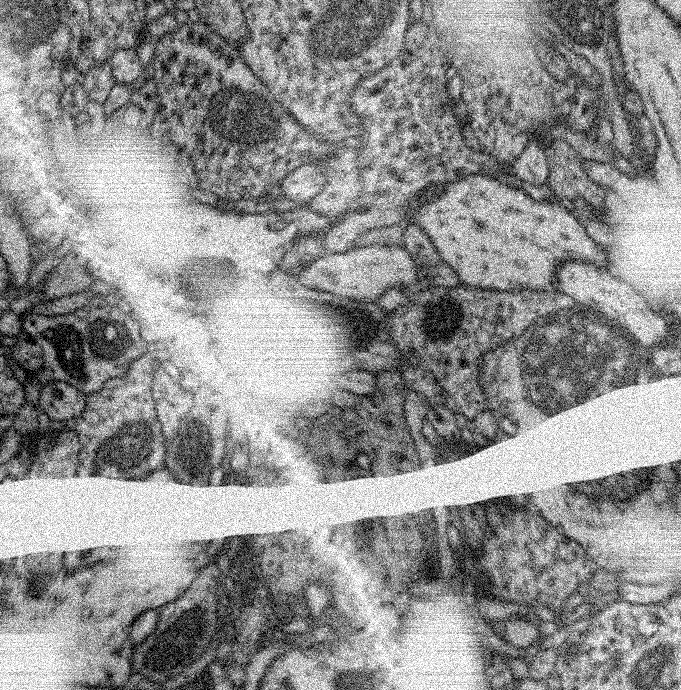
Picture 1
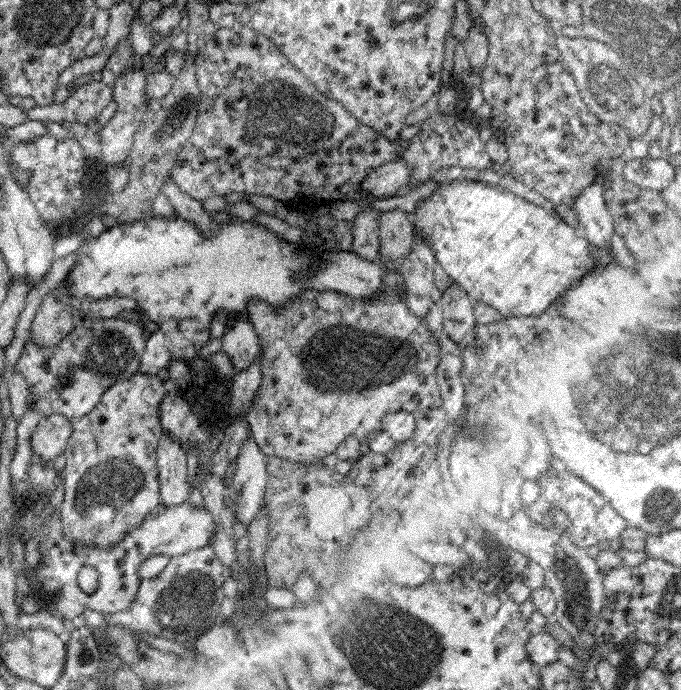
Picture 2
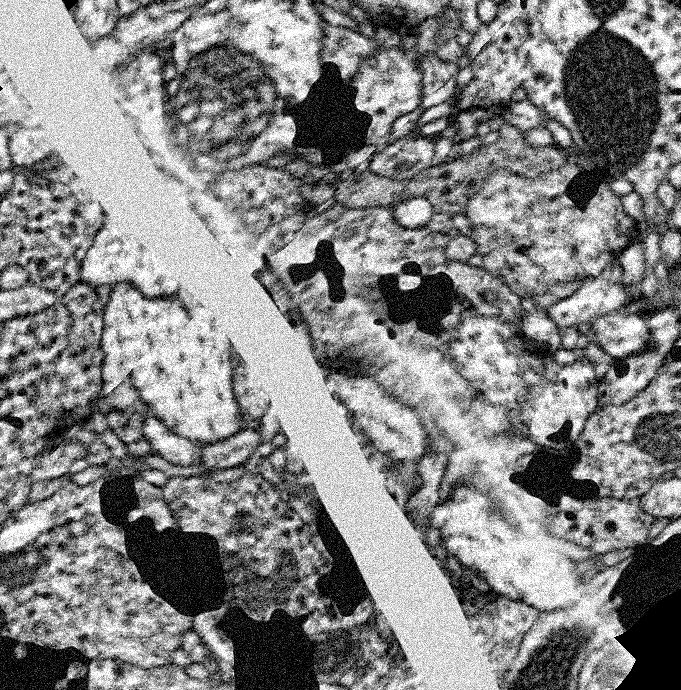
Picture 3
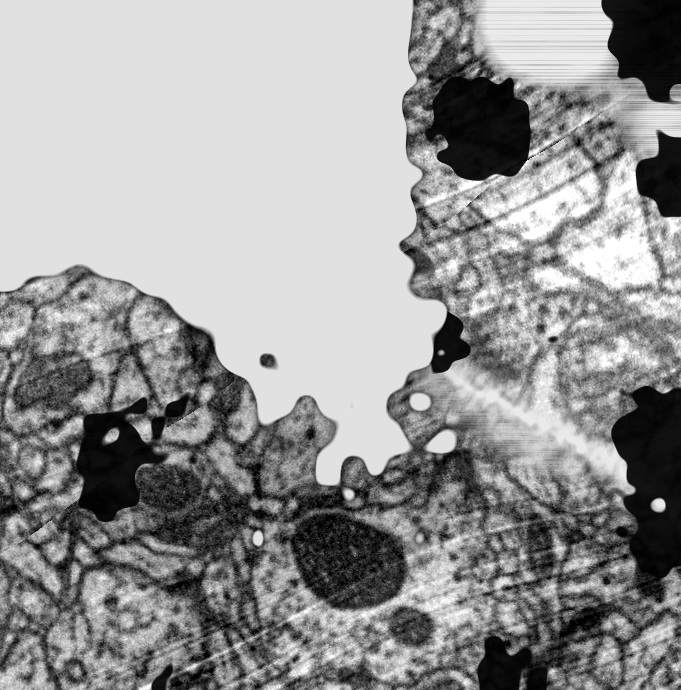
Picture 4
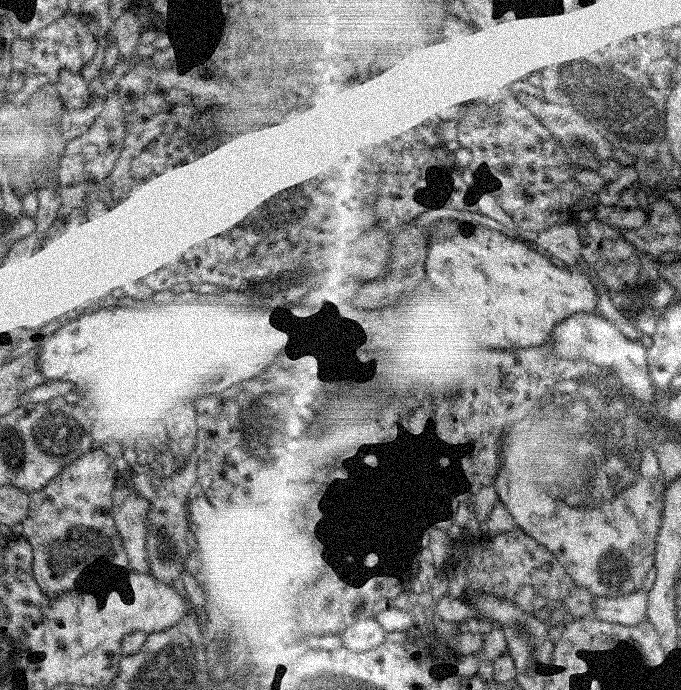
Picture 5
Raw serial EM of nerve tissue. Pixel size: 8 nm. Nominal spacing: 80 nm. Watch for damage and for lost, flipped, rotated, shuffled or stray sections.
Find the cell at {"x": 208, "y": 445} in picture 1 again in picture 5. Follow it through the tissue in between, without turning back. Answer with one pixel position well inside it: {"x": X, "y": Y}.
{"x": 168, "y": 546}

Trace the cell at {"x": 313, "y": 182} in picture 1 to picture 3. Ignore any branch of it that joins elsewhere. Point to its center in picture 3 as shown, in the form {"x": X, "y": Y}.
{"x": 178, "y": 450}

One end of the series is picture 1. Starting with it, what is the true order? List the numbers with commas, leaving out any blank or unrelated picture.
1, 5, 2, 4, 3

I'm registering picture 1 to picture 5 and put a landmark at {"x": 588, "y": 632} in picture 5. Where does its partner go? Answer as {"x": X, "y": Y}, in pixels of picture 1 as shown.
{"x": 623, "y": 616}

